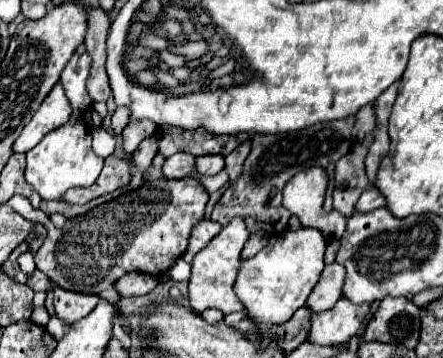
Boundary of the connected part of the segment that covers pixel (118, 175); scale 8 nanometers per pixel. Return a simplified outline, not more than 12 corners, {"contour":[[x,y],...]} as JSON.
{"contour":[[106,157],[90,187],[68,189],[68,203],[88,203],[130,183],[130,163]]}

